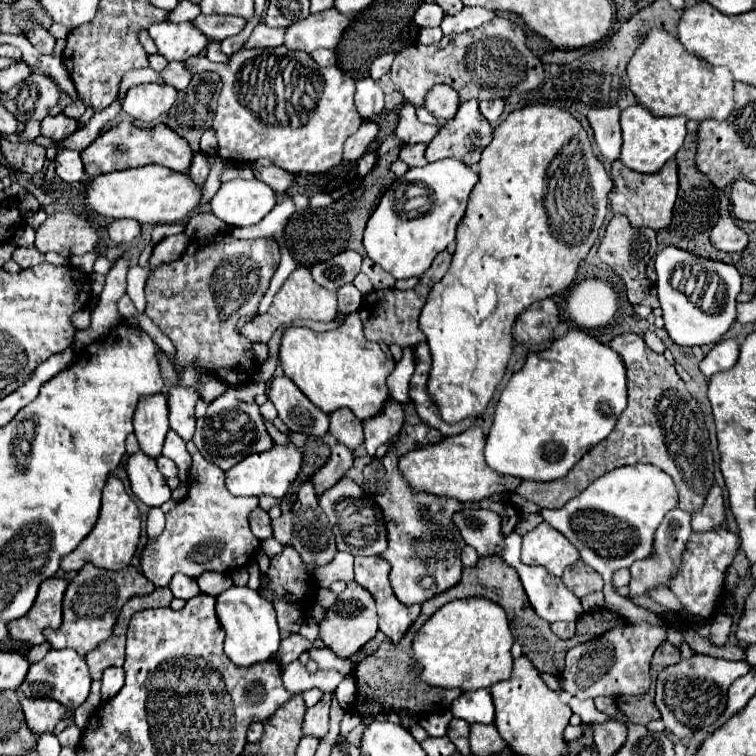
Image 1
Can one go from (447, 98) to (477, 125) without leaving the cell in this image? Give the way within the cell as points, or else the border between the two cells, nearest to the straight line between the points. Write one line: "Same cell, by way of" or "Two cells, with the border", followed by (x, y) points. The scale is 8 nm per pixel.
Two cells, with the border (442, 123), (451, 120), (452, 117), (455, 117), (455, 114), (459, 111), (462, 101)

